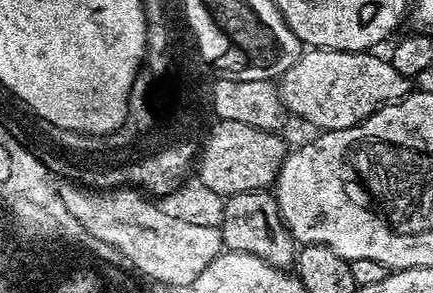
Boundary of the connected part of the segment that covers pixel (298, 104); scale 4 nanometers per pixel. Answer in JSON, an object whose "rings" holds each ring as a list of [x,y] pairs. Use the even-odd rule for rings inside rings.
{"rings":[[[312,48],[304,51],[293,62],[293,66],[278,81],[279,96],[283,100],[283,107],[288,113],[300,116],[308,120],[313,127],[323,132],[333,130],[345,130],[354,124],[360,124],[366,116],[372,116],[377,109],[384,104],[393,104],[396,100],[402,100],[412,91],[412,81],[405,74],[397,74],[393,70],[390,59],[383,60],[374,51],[366,52],[342,52],[341,50],[329,50],[328,48]]]}

